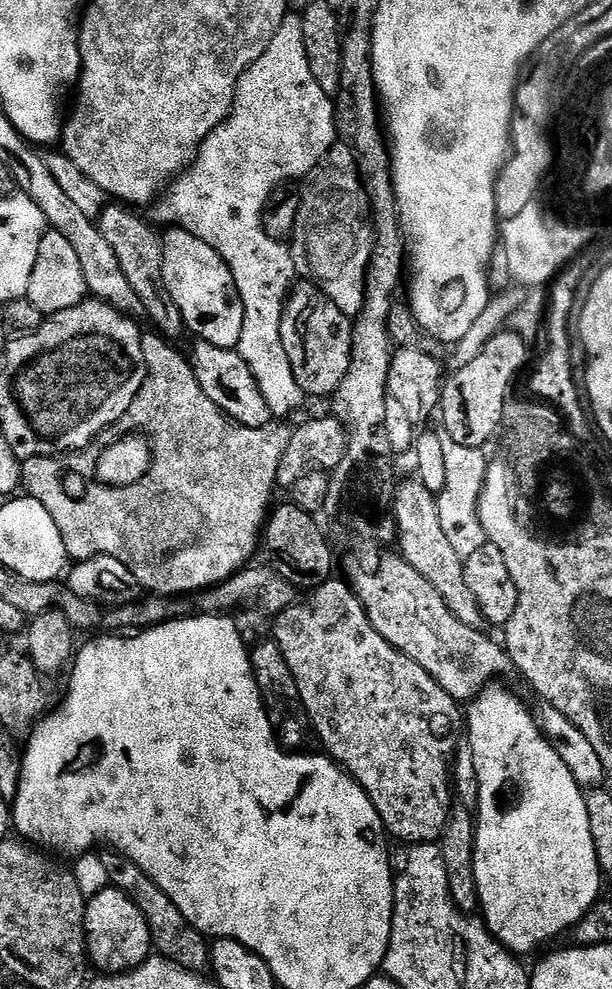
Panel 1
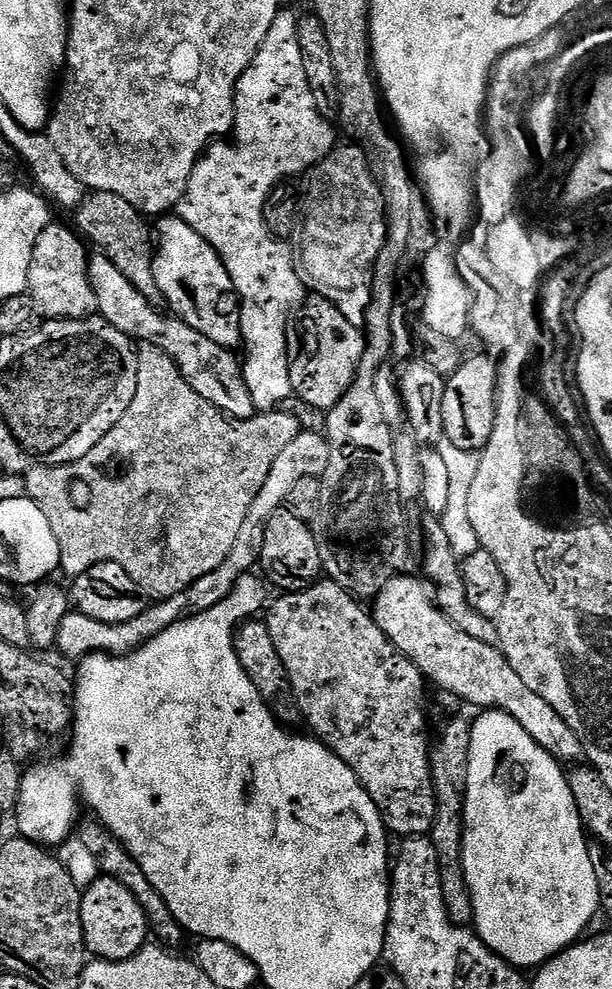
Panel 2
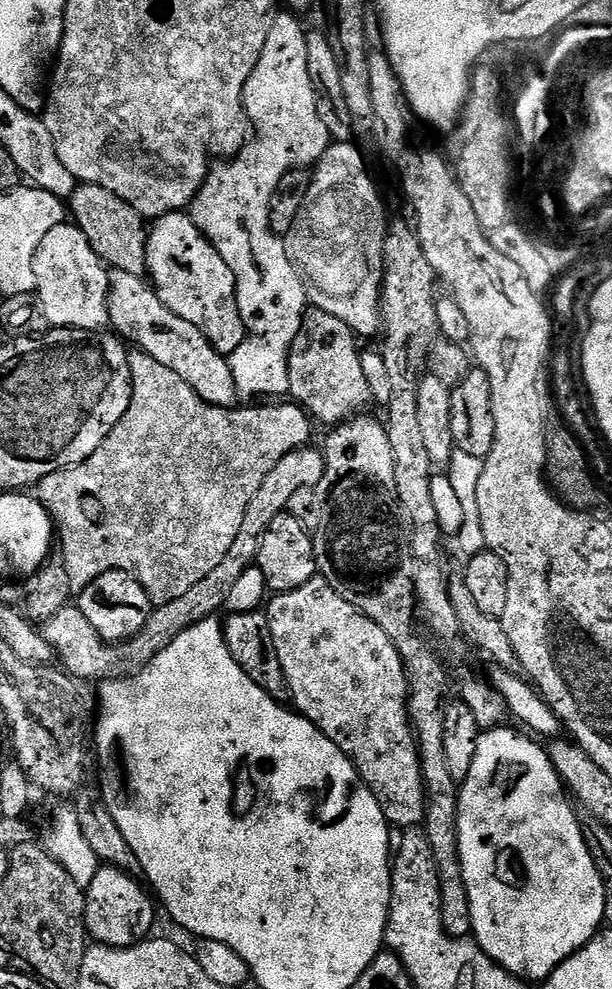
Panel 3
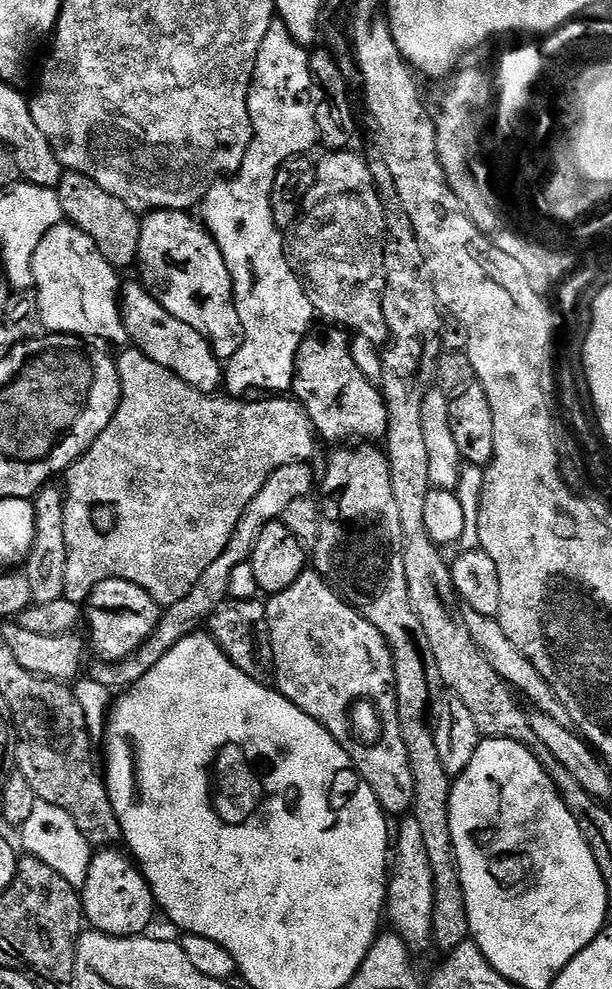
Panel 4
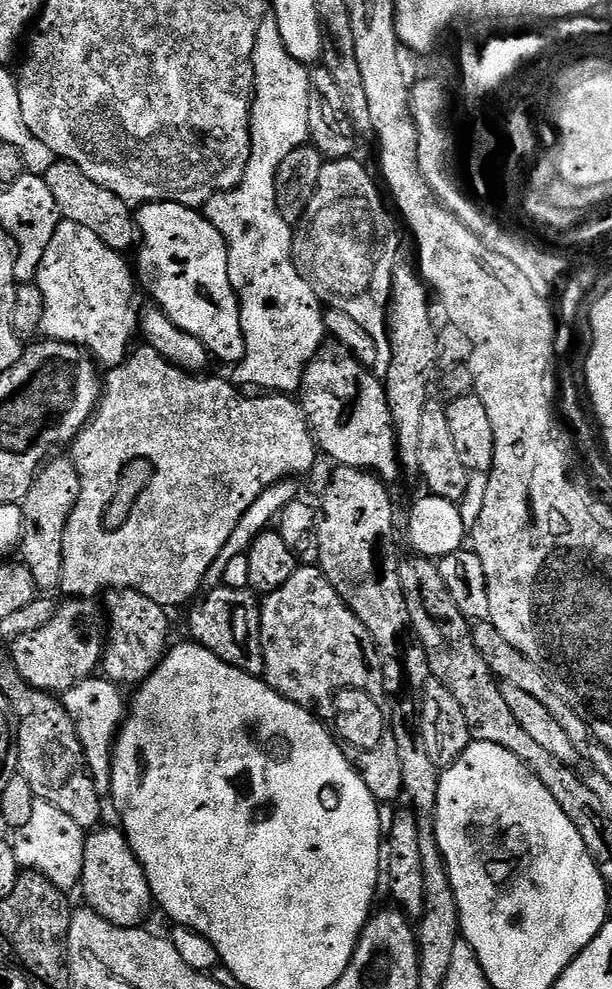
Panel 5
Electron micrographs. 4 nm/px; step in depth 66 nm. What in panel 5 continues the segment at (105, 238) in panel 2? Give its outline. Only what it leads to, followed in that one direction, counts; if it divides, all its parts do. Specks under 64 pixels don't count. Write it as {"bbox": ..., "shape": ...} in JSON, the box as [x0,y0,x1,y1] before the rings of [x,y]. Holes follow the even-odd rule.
{"bbox":[44,159,140,254],"shape":[[[57,159],[54,166],[44,176],[46,186],[50,186],[50,194],[54,194],[54,202],[58,206],[61,217],[66,220],[73,220],[86,230],[94,230],[106,246],[121,254],[128,254],[128,251],[135,249],[140,242],[140,227],[136,225],[136,218],[133,209],[118,194],[110,194],[106,186],[98,186],[91,178],[86,178],[78,166],[74,166],[69,160]]]}

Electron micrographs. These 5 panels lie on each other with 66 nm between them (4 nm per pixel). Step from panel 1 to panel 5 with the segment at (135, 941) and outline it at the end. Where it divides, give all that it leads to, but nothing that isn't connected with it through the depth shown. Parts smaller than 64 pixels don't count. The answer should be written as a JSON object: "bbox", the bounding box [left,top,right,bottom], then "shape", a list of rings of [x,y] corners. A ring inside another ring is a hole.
{"bbox":[79,826,154,928],"shape":[[[101,826],[87,833],[85,842],[85,866],[82,870],[79,887],[84,888],[84,896],[87,907],[97,912],[102,918],[106,918],[114,926],[123,928],[139,928],[145,923],[148,911],[154,908],[152,891],[146,882],[144,867],[138,862],[134,850],[128,844],[128,837],[124,835],[119,827],[107,828]]]}

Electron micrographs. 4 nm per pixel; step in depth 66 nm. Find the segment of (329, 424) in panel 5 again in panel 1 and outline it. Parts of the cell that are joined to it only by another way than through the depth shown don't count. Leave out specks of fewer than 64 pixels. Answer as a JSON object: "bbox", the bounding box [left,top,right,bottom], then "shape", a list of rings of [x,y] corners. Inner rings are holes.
{"bbox":[280,282,353,397],"shape":[[[300,282],[288,293],[288,300],[284,303],[284,313],[280,323],[280,337],[290,362],[290,370],[302,386],[305,397],[331,397],[338,390],[342,378],[346,378],[346,370],[350,370],[352,357],[353,321],[321,288],[311,282]]]}

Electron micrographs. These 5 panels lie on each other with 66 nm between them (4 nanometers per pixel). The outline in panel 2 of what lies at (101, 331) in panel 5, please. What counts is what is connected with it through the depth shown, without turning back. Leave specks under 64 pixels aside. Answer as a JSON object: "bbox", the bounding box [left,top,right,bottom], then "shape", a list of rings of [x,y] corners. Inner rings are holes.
{"bbox":[28,222,97,320],"shape":[[[53,222],[42,230],[34,246],[28,292],[41,317],[49,320],[83,320],[97,311],[95,288],[88,276],[90,252],[84,249],[85,241],[73,232],[66,225]]]}

